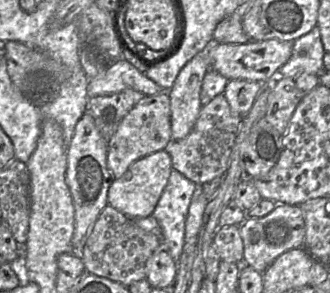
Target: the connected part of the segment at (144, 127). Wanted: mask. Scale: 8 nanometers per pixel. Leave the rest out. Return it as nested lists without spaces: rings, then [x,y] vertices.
[[[167,92],[144,96],[122,119],[107,142],[107,167],[113,179],[120,178],[135,161],[165,150],[172,140],[170,99]]]

